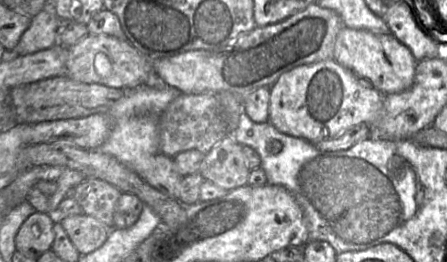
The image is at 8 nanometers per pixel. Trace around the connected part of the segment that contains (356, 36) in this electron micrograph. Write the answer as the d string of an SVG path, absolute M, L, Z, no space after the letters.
M344 26L337 34L333 60L368 80L372 86L385 94L400 93L409 89L415 76L417 61L413 54L390 34L375 34L367 30Z

